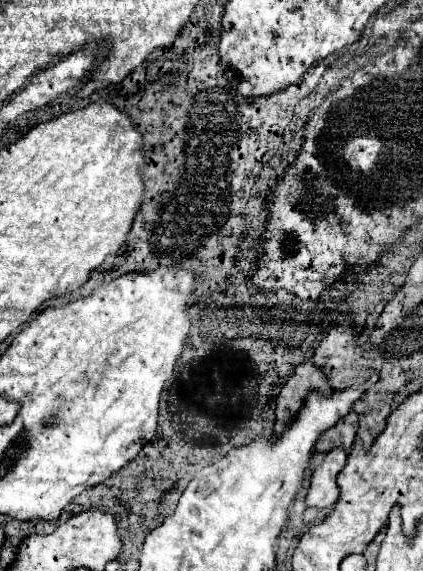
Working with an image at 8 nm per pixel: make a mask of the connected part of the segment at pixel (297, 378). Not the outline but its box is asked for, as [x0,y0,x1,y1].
[274,360,332,434]

